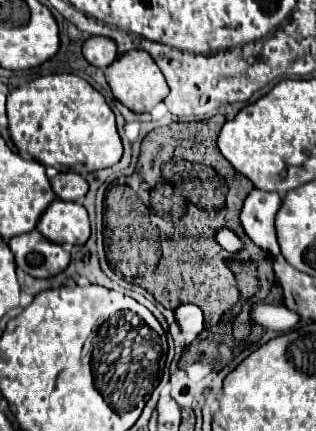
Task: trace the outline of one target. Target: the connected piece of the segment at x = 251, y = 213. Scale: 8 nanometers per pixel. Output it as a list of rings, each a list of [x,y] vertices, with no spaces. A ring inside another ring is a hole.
[[[252,189],[250,195],[244,201],[240,221],[246,231],[246,235],[266,253],[278,255],[280,247],[276,241],[276,231],[274,231],[274,217],[276,211],[280,209],[280,195],[278,193],[268,193],[260,189]]]

